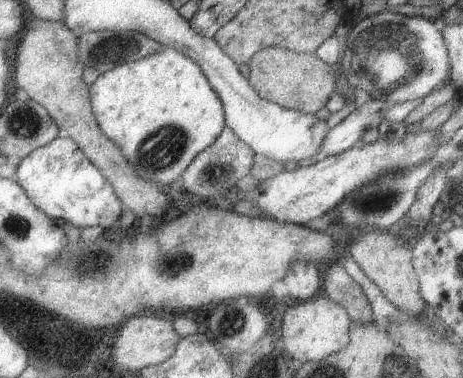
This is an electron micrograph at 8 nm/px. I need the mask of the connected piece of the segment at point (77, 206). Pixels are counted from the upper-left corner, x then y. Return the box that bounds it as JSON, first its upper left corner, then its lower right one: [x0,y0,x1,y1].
[17,135,125,230]

